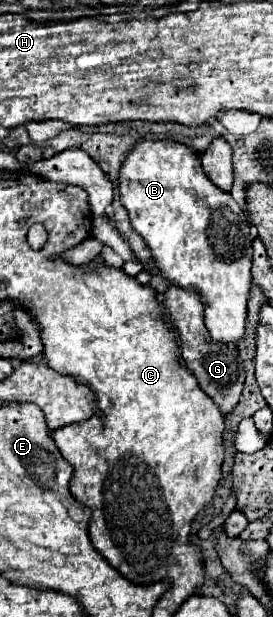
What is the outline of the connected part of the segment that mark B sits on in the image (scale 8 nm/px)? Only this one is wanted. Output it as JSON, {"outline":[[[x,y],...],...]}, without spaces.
{"outline":[[[144,140],[136,144],[120,168],[120,202],[128,210],[132,228],[148,244],[160,274],[172,284],[200,294],[212,342],[236,344],[244,336],[246,304],[252,286],[252,236],[248,220],[234,198],[210,182],[200,158],[188,146],[172,140]]]}

